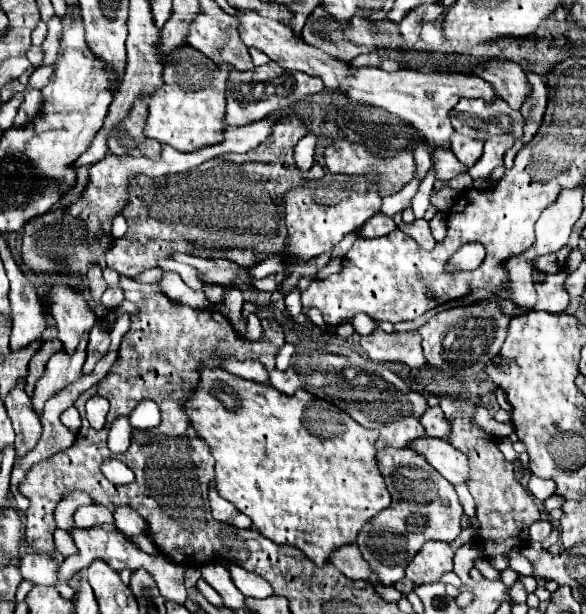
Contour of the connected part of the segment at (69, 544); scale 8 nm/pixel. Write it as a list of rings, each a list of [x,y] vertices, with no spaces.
[[[56,529],[53,538],[56,552],[62,554],[64,558],[77,553],[74,541],[67,531]]]

